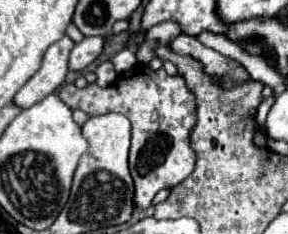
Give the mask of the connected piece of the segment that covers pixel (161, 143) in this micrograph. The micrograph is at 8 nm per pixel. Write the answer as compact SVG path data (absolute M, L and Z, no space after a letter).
M136 64L106 88L88 84L80 90L74 84L64 84L58 90L58 96L68 108L80 108L88 116L120 112L132 122L132 146L128 164L134 180L136 210L148 208L158 190L172 188L192 174L196 154L190 148L190 130L196 124L196 98L184 86L184 78L180 78L180 74L168 76L164 70L154 72L148 66Z

